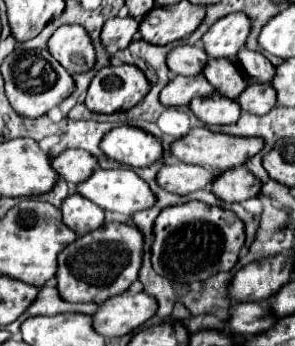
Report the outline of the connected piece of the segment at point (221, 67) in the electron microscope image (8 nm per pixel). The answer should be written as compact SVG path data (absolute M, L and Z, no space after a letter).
M209 59L203 69L203 75L221 95L229 99L237 99L249 85L249 79L245 77L243 69L231 59Z

